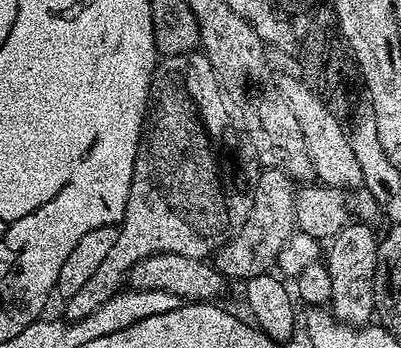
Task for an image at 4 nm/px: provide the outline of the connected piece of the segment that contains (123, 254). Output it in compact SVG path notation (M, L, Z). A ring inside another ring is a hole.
M204 52L171 54L158 61L149 85L149 104L141 131L141 143L135 156L131 192L127 196L127 208L119 223L115 245L99 263L91 280L87 280L87 284L83 284L75 296L64 299L64 317L68 321L83 320L83 316L91 316L91 312L110 302L126 285L129 269L139 260L156 254L208 259L216 255L247 220L251 198L247 190L245 194L237 179L233 150L225 135L229 130L228 108L227 99L215 76L215 68L211 68L211 60L207 60Z

